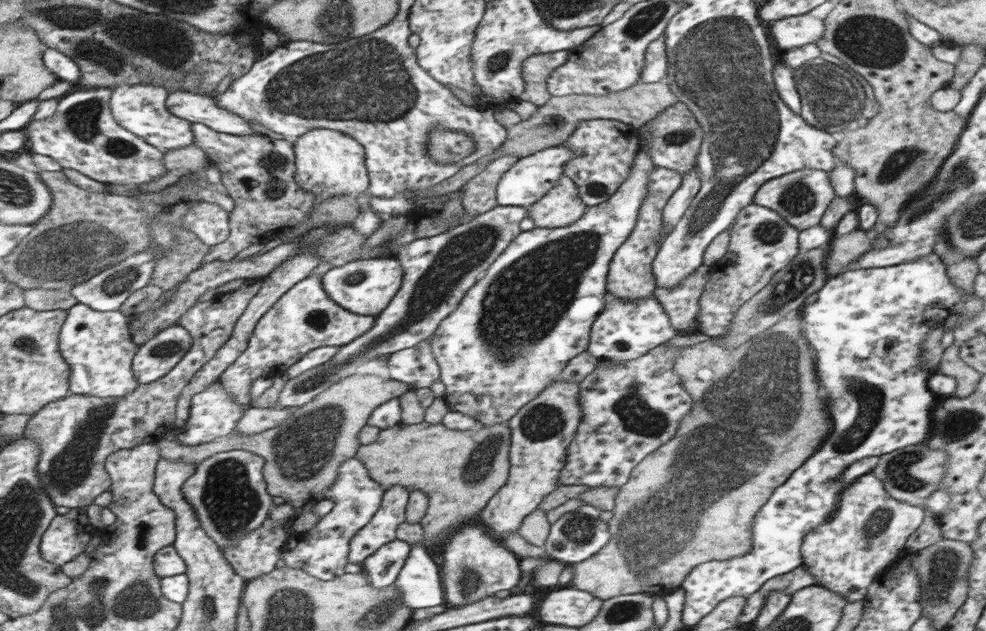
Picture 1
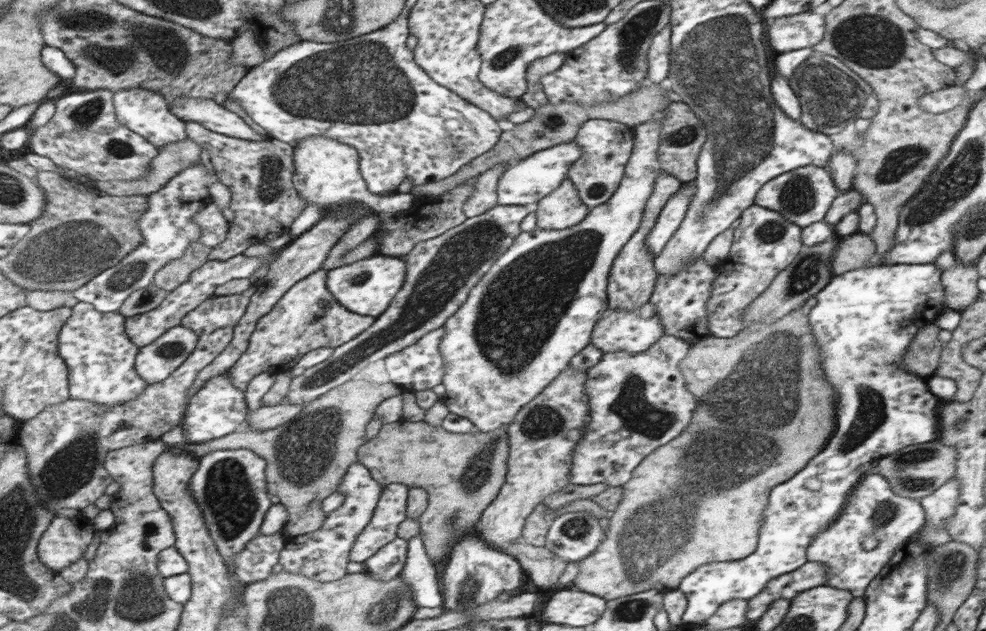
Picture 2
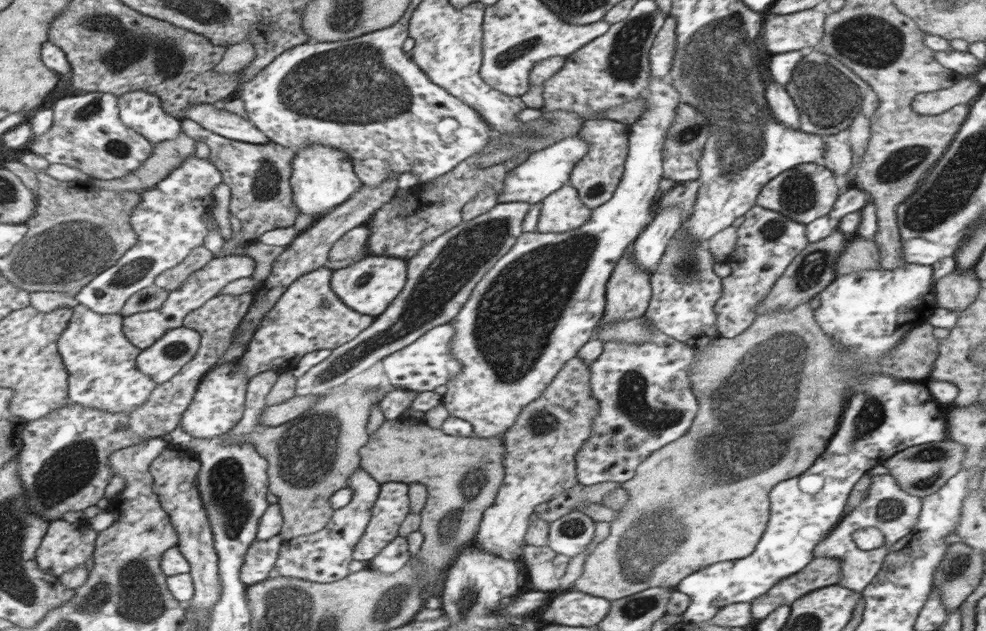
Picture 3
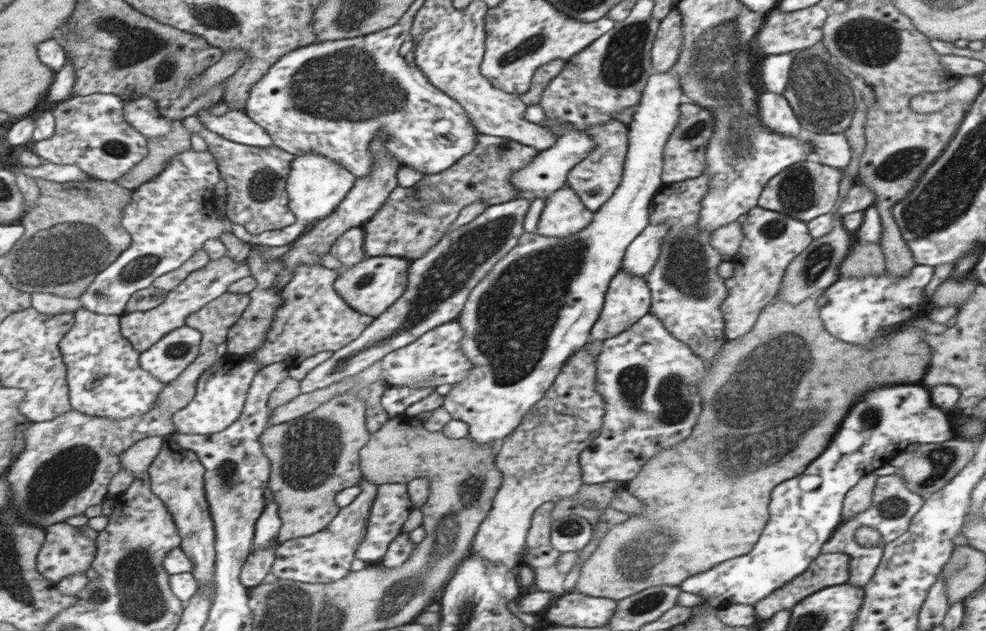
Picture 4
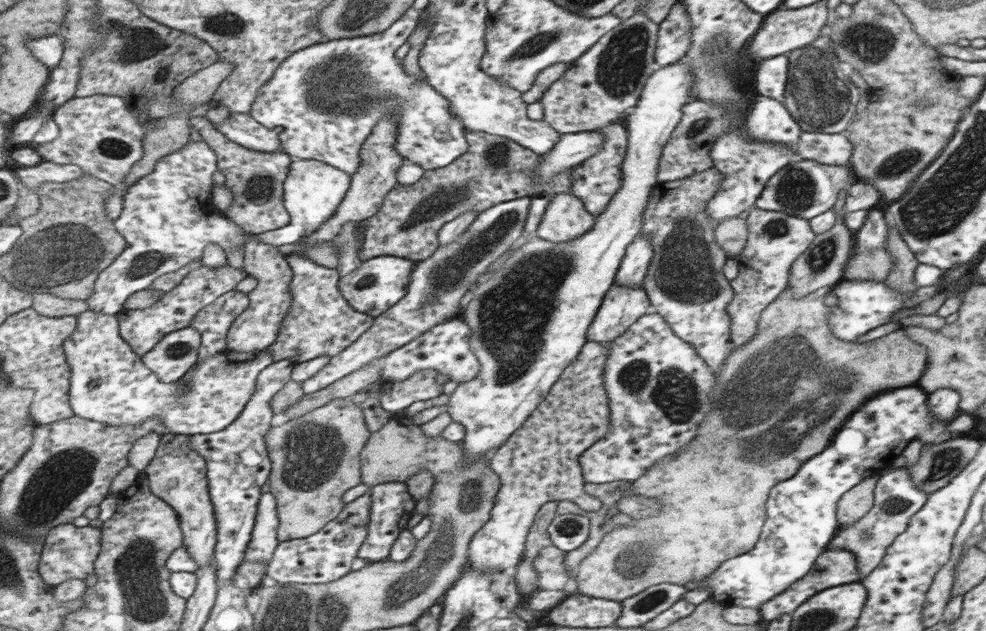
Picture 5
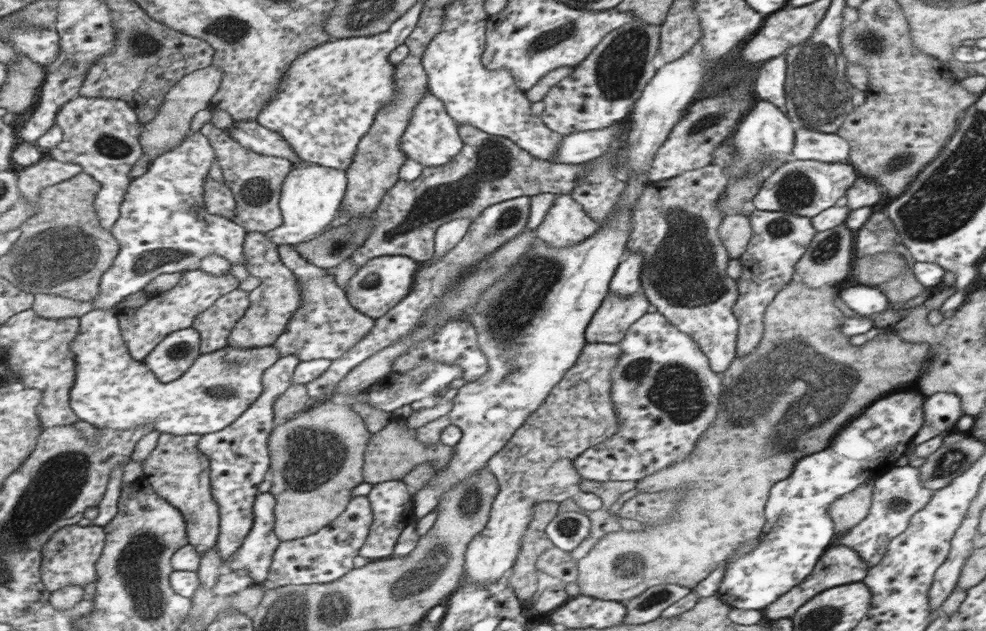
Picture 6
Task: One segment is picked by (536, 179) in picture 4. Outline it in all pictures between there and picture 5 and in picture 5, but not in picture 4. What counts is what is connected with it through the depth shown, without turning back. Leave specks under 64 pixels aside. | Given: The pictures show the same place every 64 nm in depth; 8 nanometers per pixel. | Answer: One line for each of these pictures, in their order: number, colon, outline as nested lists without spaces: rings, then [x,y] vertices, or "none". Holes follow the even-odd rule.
5: [[[573,132],[561,136],[561,140],[555,144],[555,148],[543,156],[543,164],[539,166],[537,182],[547,182],[565,168],[575,168],[583,164],[585,160],[593,158],[603,148],[603,132]]]

